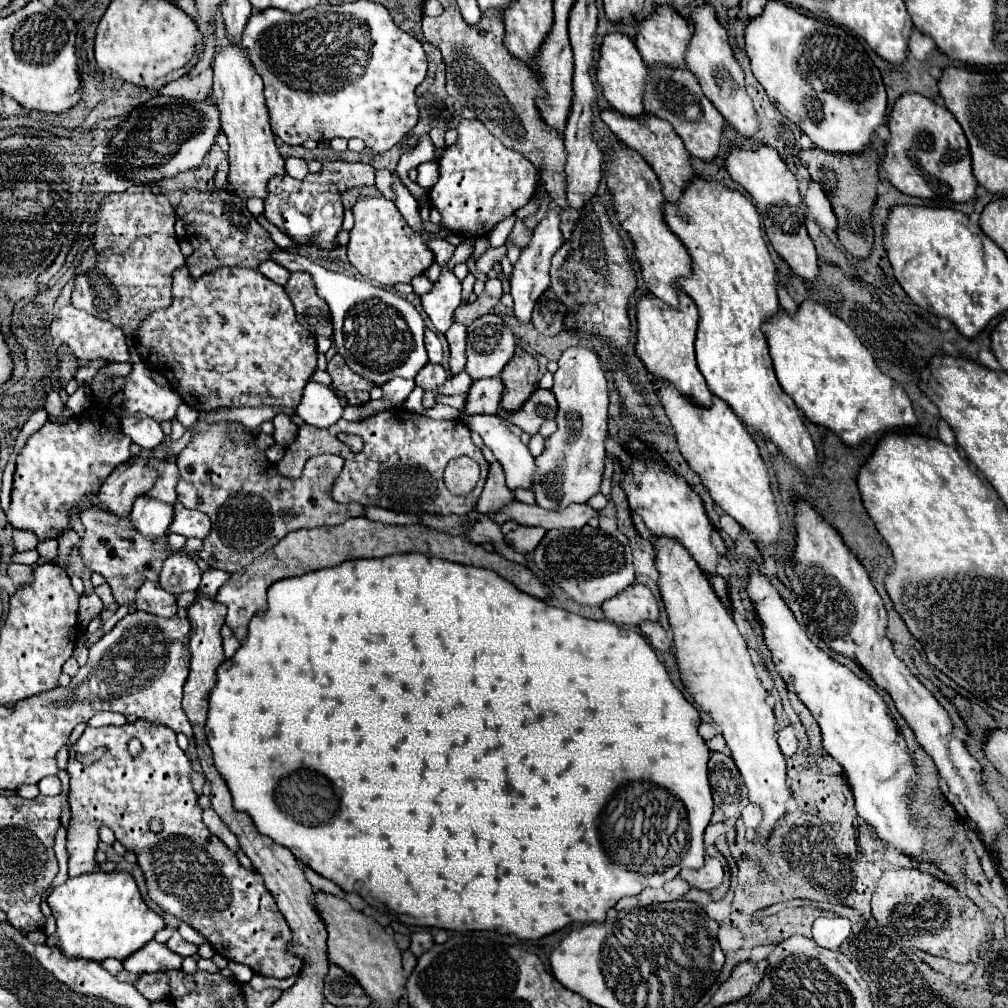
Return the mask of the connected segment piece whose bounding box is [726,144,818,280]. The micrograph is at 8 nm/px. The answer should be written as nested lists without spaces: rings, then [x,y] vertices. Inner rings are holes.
[[[756,144],[754,150],[732,146],[726,156],[726,170],[740,186],[744,186],[744,190],[756,202],[756,208],[762,216],[764,230],[772,248],[788,262],[788,266],[798,276],[806,280],[814,280],[818,276],[818,258],[816,258],[814,244],[804,226],[806,206],[802,204],[796,176],[784,164],[778,152],[768,144]]]

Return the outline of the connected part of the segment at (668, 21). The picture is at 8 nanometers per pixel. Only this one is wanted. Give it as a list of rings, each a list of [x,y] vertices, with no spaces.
[[[656,6],[656,10],[636,26],[634,44],[646,64],[686,68],[684,56],[688,38],[688,22],[670,6]]]

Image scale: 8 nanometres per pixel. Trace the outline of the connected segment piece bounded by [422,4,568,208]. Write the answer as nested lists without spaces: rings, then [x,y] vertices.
[[[450,4],[438,18],[424,18],[422,32],[424,38],[442,52],[446,64],[448,94],[462,106],[470,108],[476,118],[480,118],[480,122],[508,148],[524,154],[538,170],[542,170],[542,182],[548,196],[554,204],[564,208],[568,204],[564,184],[564,140],[538,116],[536,96],[540,98],[544,92],[532,70],[522,60],[510,56],[510,52],[504,48],[502,16],[482,16],[480,24],[470,26],[460,16],[460,8],[456,4]]]

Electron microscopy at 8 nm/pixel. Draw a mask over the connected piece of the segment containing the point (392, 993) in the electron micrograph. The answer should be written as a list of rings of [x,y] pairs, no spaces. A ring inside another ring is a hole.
[[[316,892],[312,896],[312,906],[324,920],[328,930],[328,960],[342,970],[356,976],[366,994],[374,1002],[396,1004],[402,998],[406,976],[402,970],[402,954],[390,934],[370,916],[354,910],[346,900],[336,898],[326,892]]]

